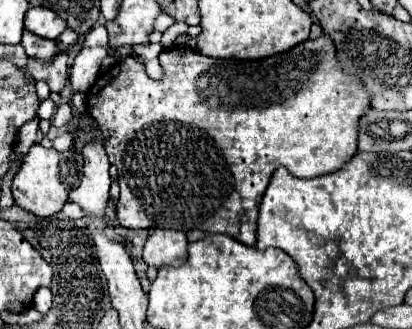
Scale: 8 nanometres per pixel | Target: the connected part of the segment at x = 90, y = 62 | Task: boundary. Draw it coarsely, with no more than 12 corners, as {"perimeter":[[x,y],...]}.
{"perimeter":[[82,48],[70,68],[72,92],[88,92],[108,56]]}

